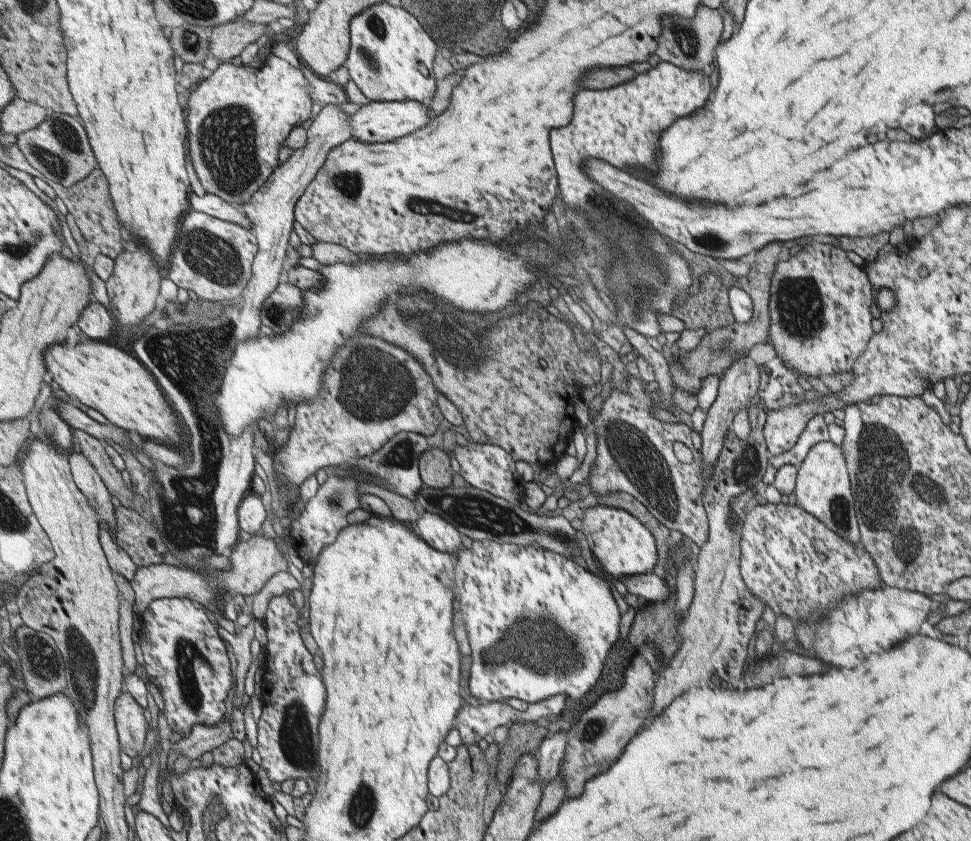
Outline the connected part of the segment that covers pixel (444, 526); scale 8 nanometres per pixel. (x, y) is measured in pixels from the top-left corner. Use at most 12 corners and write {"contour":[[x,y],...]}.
{"contour":[[422,511],[412,530],[435,550],[464,549],[461,532],[445,518]]}

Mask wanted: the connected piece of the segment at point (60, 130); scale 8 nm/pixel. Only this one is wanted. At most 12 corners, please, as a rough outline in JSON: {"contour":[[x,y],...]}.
{"contour":[[71,114],[18,136],[32,166],[68,188],[100,166]]}

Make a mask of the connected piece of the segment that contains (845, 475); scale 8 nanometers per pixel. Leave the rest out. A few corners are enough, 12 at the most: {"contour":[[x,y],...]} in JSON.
{"contour":[[815,444],[798,466],[796,506],[860,544],[843,448]]}

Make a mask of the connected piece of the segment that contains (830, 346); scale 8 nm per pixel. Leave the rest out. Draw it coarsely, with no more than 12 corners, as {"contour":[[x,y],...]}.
{"contour":[[813,241],[770,280],[772,346],[796,374],[850,373],[872,286]]}

